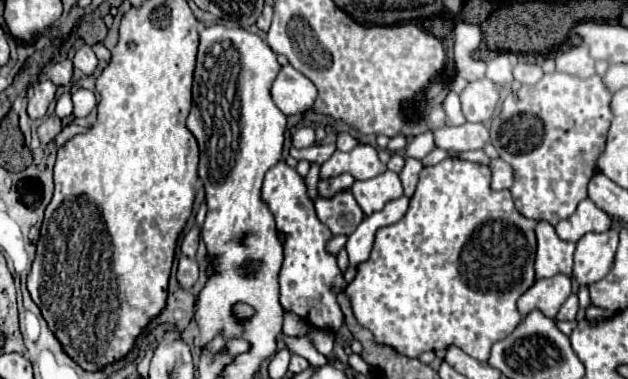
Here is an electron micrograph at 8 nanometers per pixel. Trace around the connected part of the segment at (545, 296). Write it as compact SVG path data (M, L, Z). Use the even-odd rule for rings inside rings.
M554 275L550 279L538 279L520 299L518 299L518 311L522 317L526 317L530 311L542 311L546 317L554 319L560 305L566 301L566 297L572 293L570 279L566 275Z

